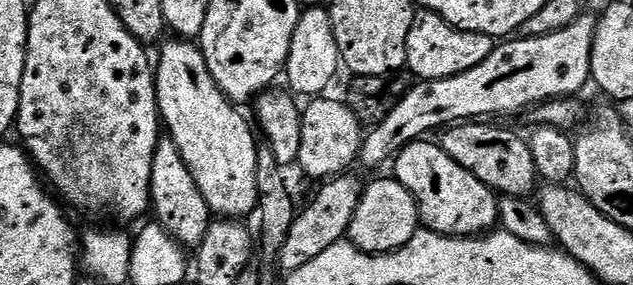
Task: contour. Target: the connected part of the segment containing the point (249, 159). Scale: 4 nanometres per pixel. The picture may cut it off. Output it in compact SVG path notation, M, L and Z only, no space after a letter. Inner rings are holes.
M170 38L161 48L162 53L156 56L154 74L161 123L165 131L166 128L170 131L167 132L169 139L176 142L180 158L184 158L184 166L188 166L192 178L196 178L196 186L200 186L200 194L204 194L204 202L208 202L211 213L218 218L246 218L242 216L253 213L258 206L256 154L259 141L254 140L255 129L252 124L250 129L249 122L238 113L241 111L222 93L220 86L216 86L197 43L187 42L182 38Z

